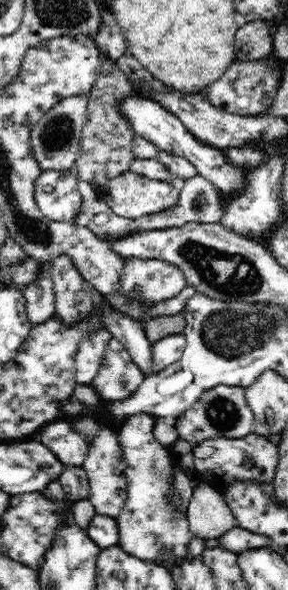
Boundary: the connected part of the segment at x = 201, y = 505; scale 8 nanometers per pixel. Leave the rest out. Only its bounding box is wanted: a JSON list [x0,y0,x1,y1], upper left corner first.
[187,484,238,539]

